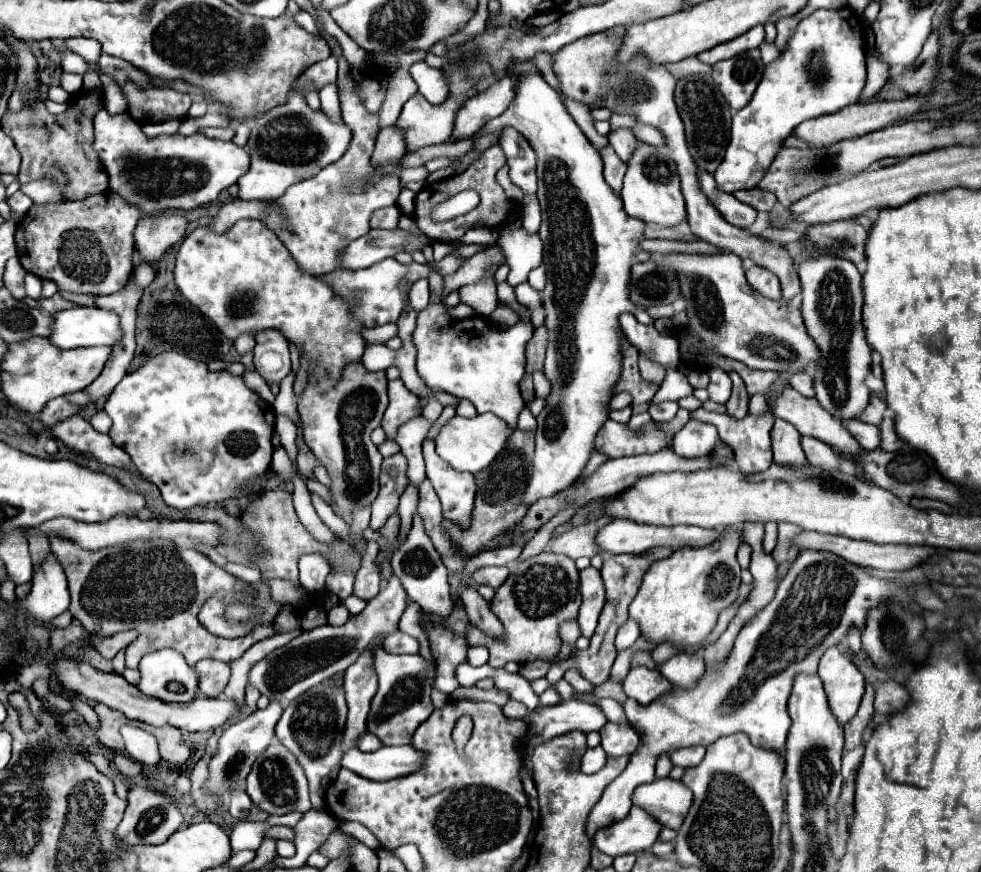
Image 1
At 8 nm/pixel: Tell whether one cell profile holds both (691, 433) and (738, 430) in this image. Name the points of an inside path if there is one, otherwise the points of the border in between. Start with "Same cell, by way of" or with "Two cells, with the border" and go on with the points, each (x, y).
Two cells, with the border (691, 419), (714, 425), (717, 428), (719, 440)

